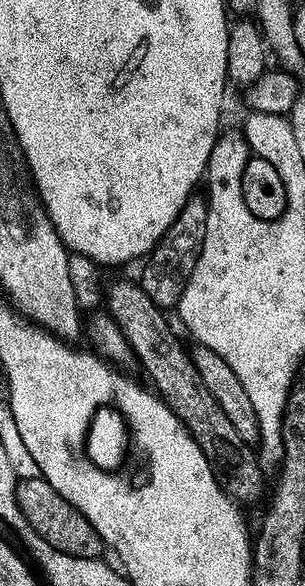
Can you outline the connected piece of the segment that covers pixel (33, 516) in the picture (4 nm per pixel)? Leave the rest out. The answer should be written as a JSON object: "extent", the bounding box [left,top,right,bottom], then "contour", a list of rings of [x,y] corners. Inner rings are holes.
{"extent":[16,477,106,559],"contour":[[[43,477],[21,478],[16,484],[16,496],[24,520],[63,555],[98,559],[105,554],[103,551],[106,551],[106,544],[98,529],[94,529],[88,518],[74,505],[70,505],[70,501],[66,501],[66,497],[62,497],[62,493],[50,485],[50,481]]]}

